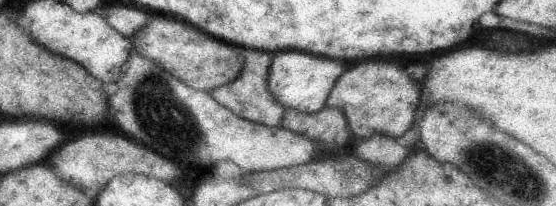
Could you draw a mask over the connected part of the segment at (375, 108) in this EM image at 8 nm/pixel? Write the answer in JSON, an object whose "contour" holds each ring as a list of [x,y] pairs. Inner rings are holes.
{"contour":[[[367,59],[367,61],[359,61],[353,67],[341,73],[335,80],[329,95],[327,96],[325,106],[328,108],[335,108],[341,111],[346,117],[350,133],[354,137],[361,137],[361,139],[371,138],[373,134],[381,134],[396,138],[413,123],[415,117],[415,109],[421,103],[421,82],[412,80],[404,72],[403,68],[399,67],[397,63],[391,61],[375,61],[375,59]]]}

